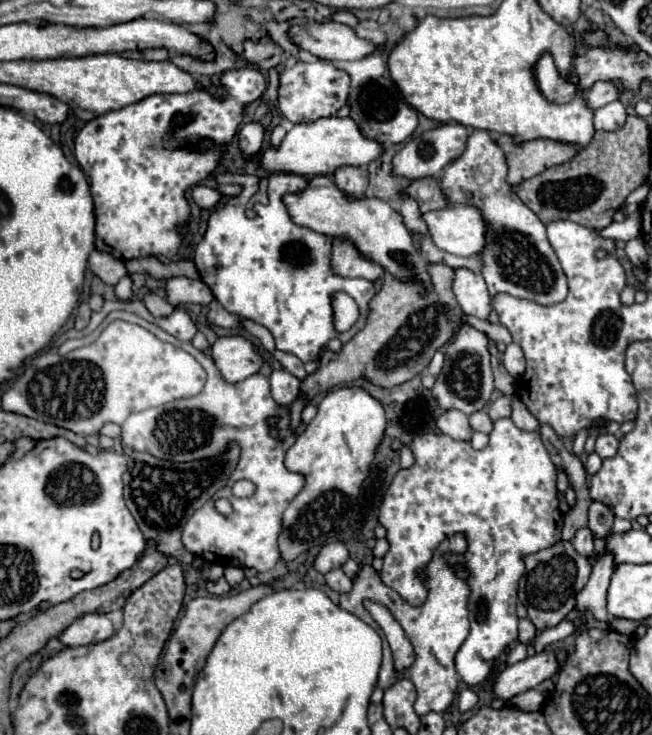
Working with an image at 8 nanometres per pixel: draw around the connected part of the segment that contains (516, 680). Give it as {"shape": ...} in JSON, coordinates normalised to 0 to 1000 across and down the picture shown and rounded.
{"shape":[[[831,887],[801,901],[776,906],[758,925],[755,944],[767,952],[782,952],[791,944],[822,936],[831,925],[850,920],[856,912],[856,901],[850,887]]]}

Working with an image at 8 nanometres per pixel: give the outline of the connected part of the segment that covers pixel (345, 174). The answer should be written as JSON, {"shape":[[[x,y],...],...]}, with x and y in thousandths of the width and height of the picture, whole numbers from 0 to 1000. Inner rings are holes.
{"shape":[[[528,226],[512,234],[512,248],[528,259],[528,264],[534,264],[534,269],[555,269],[564,253],[564,239],[555,229]]]}

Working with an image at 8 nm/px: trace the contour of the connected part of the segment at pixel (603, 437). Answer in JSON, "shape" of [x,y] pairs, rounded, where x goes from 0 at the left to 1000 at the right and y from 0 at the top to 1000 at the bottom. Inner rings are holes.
{"shape":[[[920,590],[914,596],[914,618],[920,623],[939,623],[948,612],[948,596],[942,590]]]}

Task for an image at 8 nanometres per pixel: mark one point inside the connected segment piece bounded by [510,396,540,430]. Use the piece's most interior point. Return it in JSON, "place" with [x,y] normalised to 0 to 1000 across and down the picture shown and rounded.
{"place":[798,567]}

